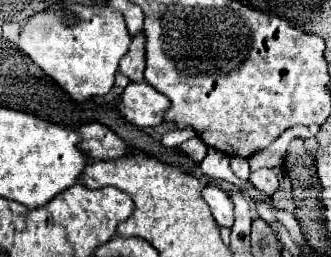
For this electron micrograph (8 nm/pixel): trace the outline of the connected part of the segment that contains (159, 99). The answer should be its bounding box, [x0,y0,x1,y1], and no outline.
[117,82,171,128]

